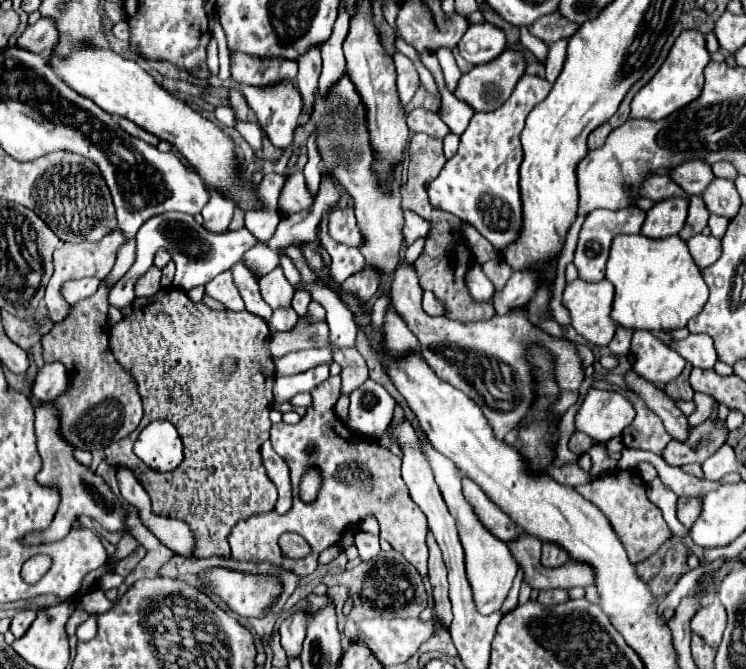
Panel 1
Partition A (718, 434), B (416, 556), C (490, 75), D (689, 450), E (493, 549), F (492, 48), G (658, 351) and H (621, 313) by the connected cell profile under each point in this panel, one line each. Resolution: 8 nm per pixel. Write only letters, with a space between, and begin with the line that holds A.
A D
B
C
E
F
G
H

